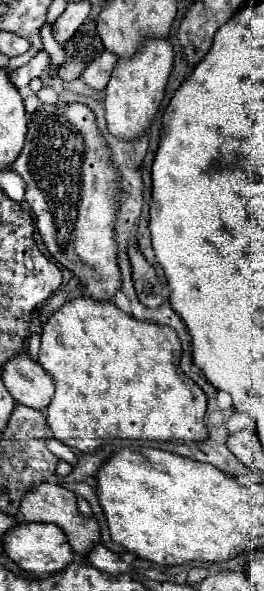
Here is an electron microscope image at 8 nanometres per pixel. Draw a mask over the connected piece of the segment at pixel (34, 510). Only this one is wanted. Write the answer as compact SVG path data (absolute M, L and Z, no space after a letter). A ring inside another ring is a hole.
M42 483L34 489L30 489L24 499L22 499L22 505L20 505L20 513L22 513L22 519L28 521L28 523L54 523L58 525L72 549L76 551L76 555L80 557L86 557L90 553L90 549L100 543L100 527L98 527L98 521L94 517L84 517L80 511L78 511L78 505L76 505L76 495L56 483Z

